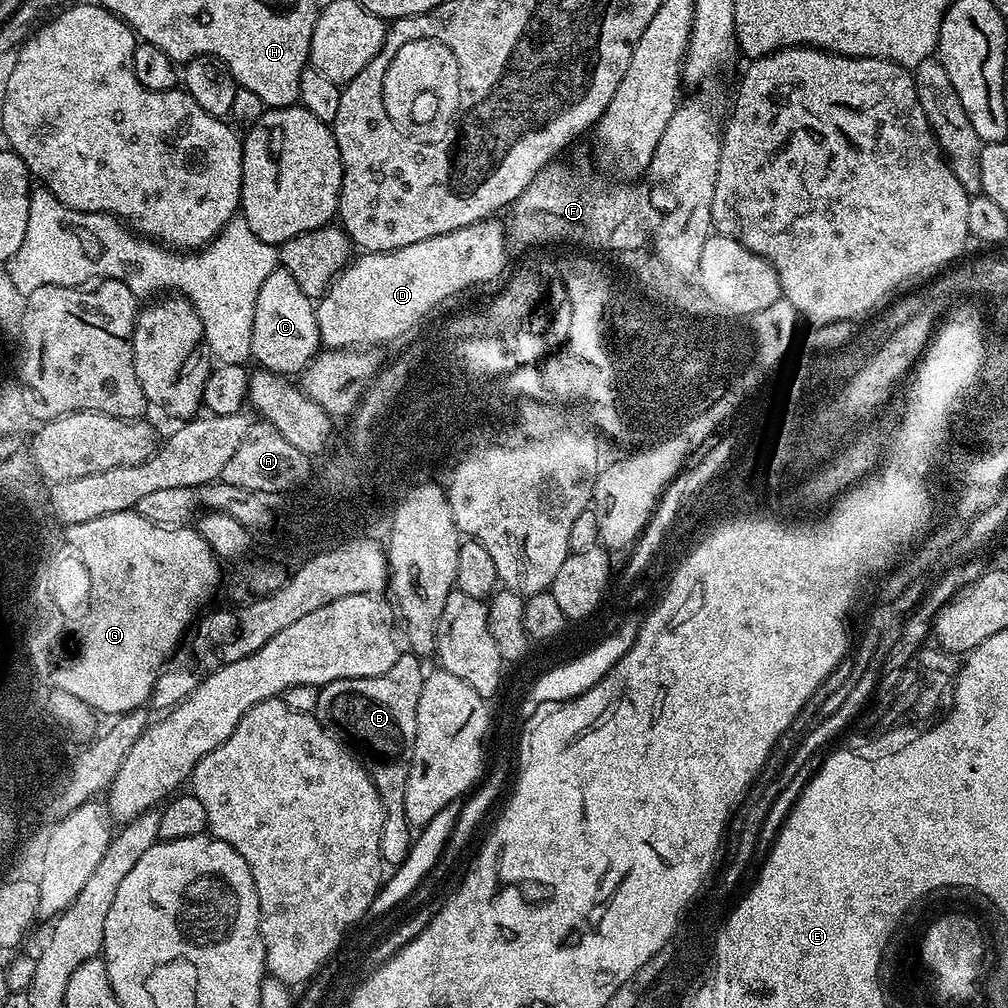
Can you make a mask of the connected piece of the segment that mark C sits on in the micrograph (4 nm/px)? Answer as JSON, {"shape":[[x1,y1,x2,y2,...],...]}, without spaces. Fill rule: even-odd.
{"shape":[[277,267,262,282,262,290,258,290,258,302,254,302,254,326,252,327,252,354,251,359,257,360,259,367,279,376,292,378,296,372,303,373,304,369,316,359,321,351,320,331,316,321,316,304,313,297,302,294,302,286,290,278,285,268]]}

